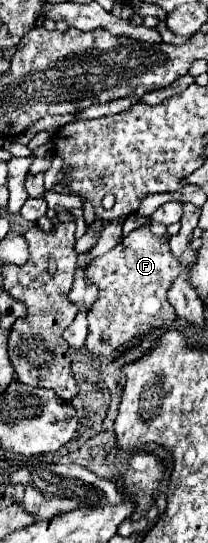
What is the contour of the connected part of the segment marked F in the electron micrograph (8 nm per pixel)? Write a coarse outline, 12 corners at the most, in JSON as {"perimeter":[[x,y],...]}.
{"perimeter":[[150,227],[96,257],[86,347],[124,365],[176,319],[180,261]]}

